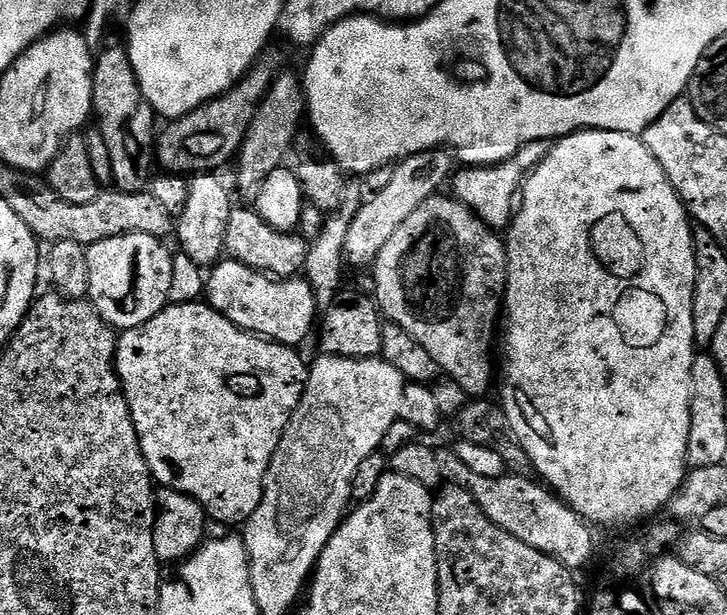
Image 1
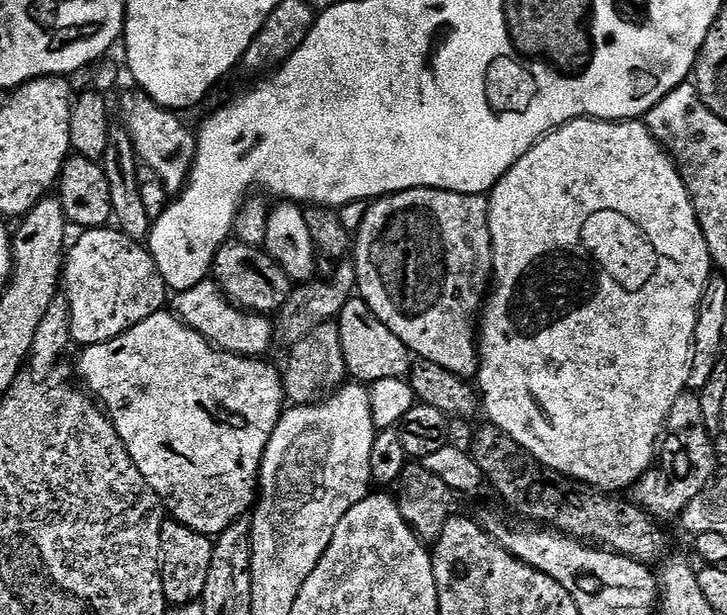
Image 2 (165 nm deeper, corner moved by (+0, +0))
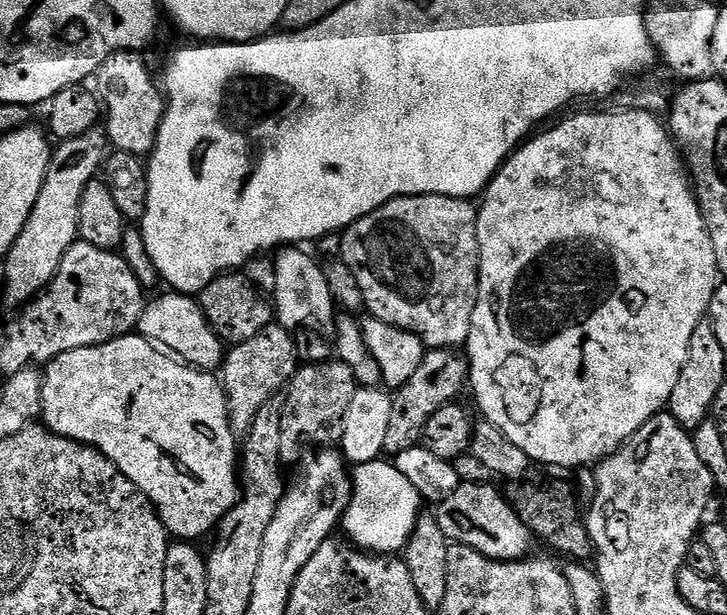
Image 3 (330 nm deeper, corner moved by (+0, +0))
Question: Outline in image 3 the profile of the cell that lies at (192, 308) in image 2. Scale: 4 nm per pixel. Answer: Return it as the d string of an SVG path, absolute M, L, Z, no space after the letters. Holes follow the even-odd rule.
M165 291L165 296L156 296L145 303L138 321L139 335L145 336L151 344L173 355L177 360L198 368L202 372L212 372L225 363L226 345L220 336L208 325L201 311L199 301L182 292Z

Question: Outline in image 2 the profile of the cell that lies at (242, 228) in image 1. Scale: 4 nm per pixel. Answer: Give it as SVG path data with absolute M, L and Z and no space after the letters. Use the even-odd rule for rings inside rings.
M229 242L223 244L216 251L216 257L212 263L211 275L220 286L220 291L227 296L231 304L235 304L237 308L242 308L246 312L259 312L261 314L276 314L283 306L283 303L290 298L294 281L286 274L286 270L282 270L282 266L278 266L278 262L274 262L274 258L269 252L264 251L263 247L255 248L254 246L246 246L239 242Z

